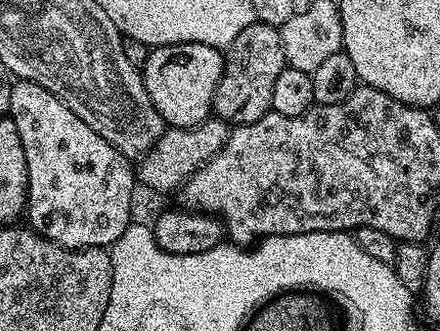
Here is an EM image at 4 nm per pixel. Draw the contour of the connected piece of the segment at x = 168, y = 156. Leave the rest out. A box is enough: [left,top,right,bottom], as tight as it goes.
[136,116,231,194]

